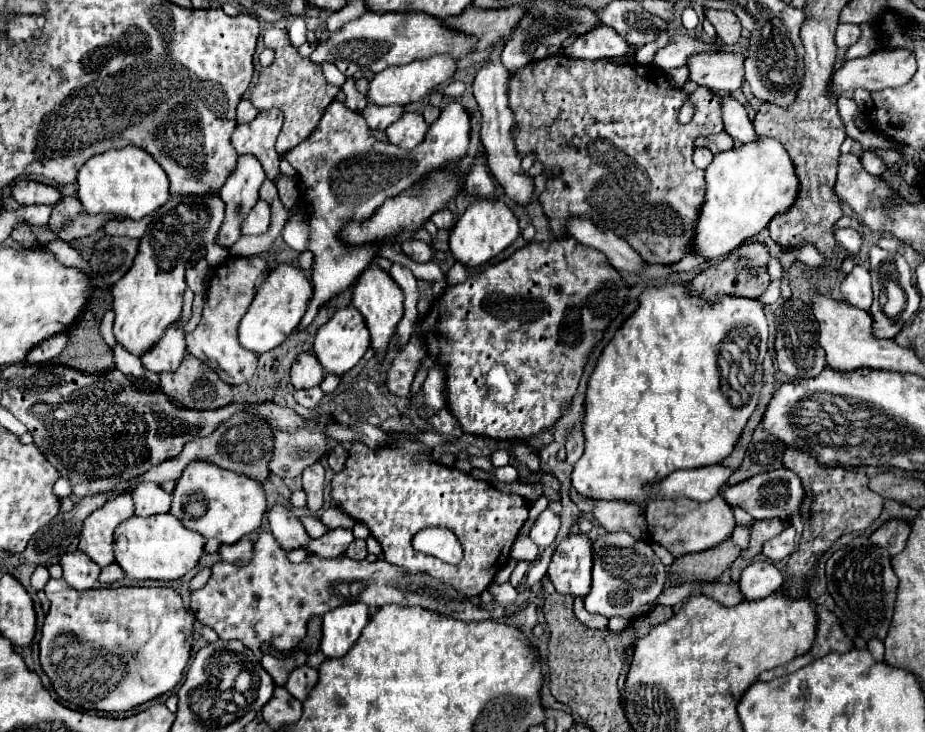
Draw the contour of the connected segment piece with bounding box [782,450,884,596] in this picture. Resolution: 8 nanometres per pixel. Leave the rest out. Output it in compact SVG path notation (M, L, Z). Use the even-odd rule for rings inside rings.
M786 450L782 464L798 474L808 500L808 504L802 504L802 518L806 530L802 532L800 548L790 556L788 562L788 572L792 578L784 582L784 588L790 592L790 596L804 596L804 580L814 574L816 558L822 552L826 552L840 536L870 526L870 522L880 514L884 500L868 488L868 476L864 472L840 472L840 466L822 466L808 454L802 454L800 450Z

